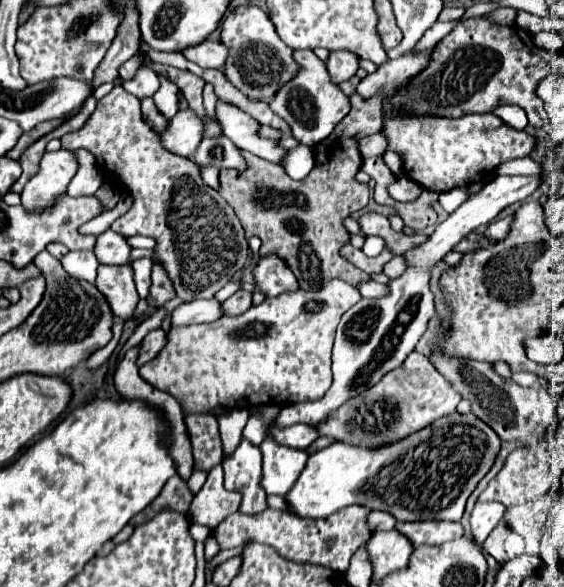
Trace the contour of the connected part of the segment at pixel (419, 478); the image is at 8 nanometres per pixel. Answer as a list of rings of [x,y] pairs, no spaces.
[[[472,413],[442,417],[442,421],[434,421],[434,425],[428,425],[422,433],[414,433],[414,437],[406,437],[406,441],[398,441],[398,445],[388,445],[386,449],[368,451],[354,445],[332,443],[308,457],[298,481],[286,493],[288,511],[302,519],[322,519],[346,505],[370,505],[372,509],[392,513],[398,521],[460,521],[468,495],[488,473],[498,451],[500,437]]]

